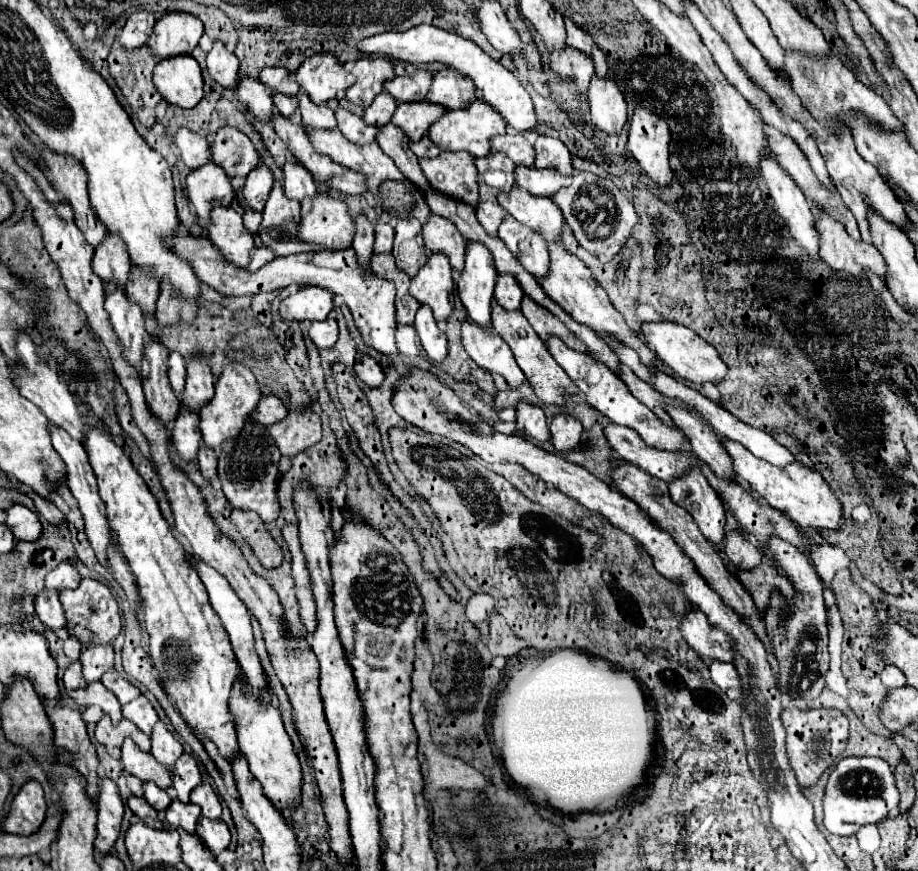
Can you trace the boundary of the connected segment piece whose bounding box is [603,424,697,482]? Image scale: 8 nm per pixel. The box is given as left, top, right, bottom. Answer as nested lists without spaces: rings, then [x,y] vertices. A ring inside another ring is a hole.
[[[607,424],[603,428],[603,432],[605,432],[609,446],[623,460],[635,464],[637,468],[645,470],[647,474],[651,474],[663,482],[671,482],[673,478],[681,476],[685,472],[685,468],[689,468],[697,462],[685,454],[653,450],[651,446],[645,446],[645,442],[641,442],[641,438],[639,438],[639,434],[635,434],[635,430],[625,430],[625,426]]]

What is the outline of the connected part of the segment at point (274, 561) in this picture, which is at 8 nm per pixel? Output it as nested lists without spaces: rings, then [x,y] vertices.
[[[233,510],[231,520],[239,526],[245,540],[251,544],[255,556],[265,568],[277,568],[283,562],[283,550],[273,542],[271,532],[265,528],[265,522],[251,510]]]

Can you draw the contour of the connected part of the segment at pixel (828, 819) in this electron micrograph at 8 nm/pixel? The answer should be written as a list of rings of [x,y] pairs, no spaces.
[[[843,758],[829,776],[823,808],[825,828],[839,836],[851,836],[861,826],[881,822],[899,808],[899,790],[891,766],[883,758]]]

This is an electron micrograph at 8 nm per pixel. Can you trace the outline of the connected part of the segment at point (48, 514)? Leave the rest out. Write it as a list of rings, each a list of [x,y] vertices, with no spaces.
[[[35,494],[35,500],[33,500],[33,502],[35,502],[39,514],[45,516],[45,520],[49,520],[51,524],[61,524],[61,522],[65,522],[65,514],[59,512],[57,506],[55,506],[51,500],[47,500],[47,498]]]

